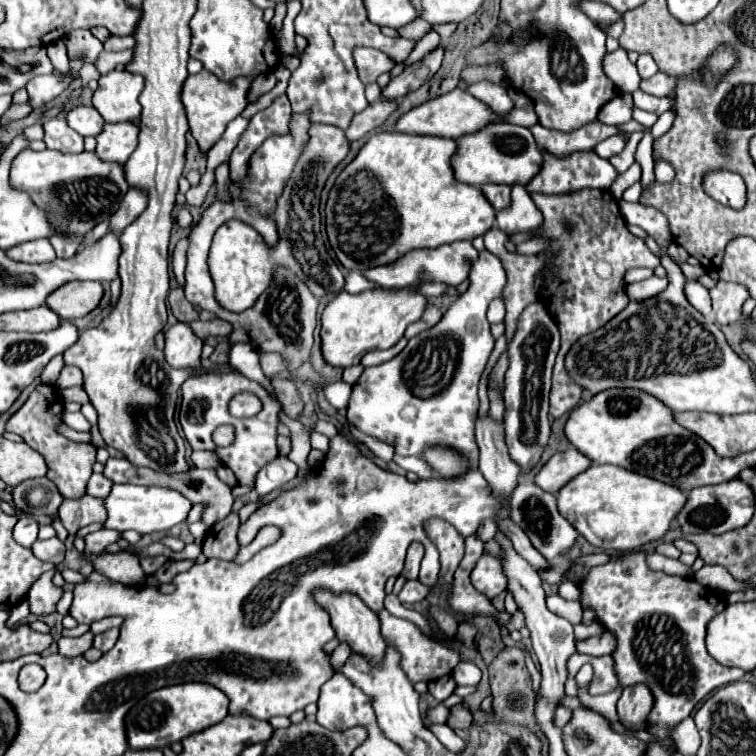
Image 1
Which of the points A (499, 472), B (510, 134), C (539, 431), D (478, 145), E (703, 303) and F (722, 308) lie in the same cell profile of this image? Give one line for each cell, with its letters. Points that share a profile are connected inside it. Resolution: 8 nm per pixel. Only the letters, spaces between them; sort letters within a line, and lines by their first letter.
A
B D
C
E
F

